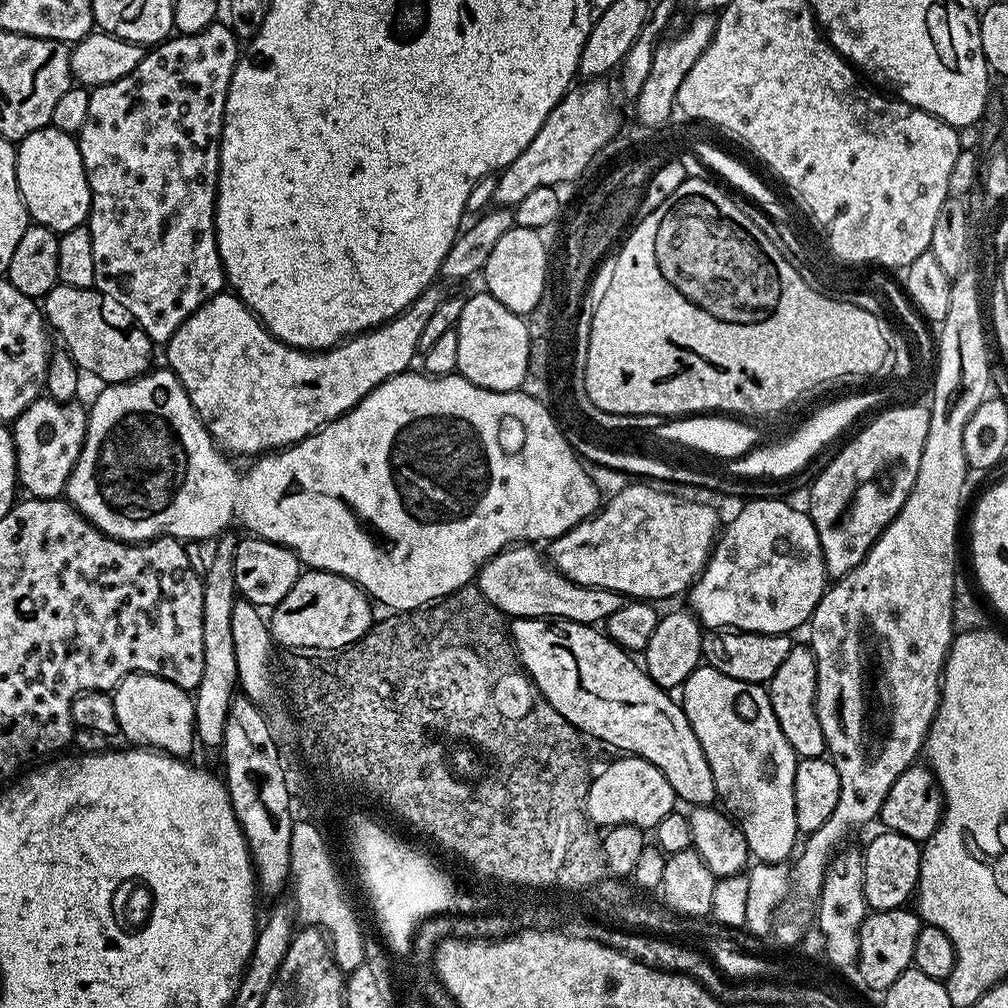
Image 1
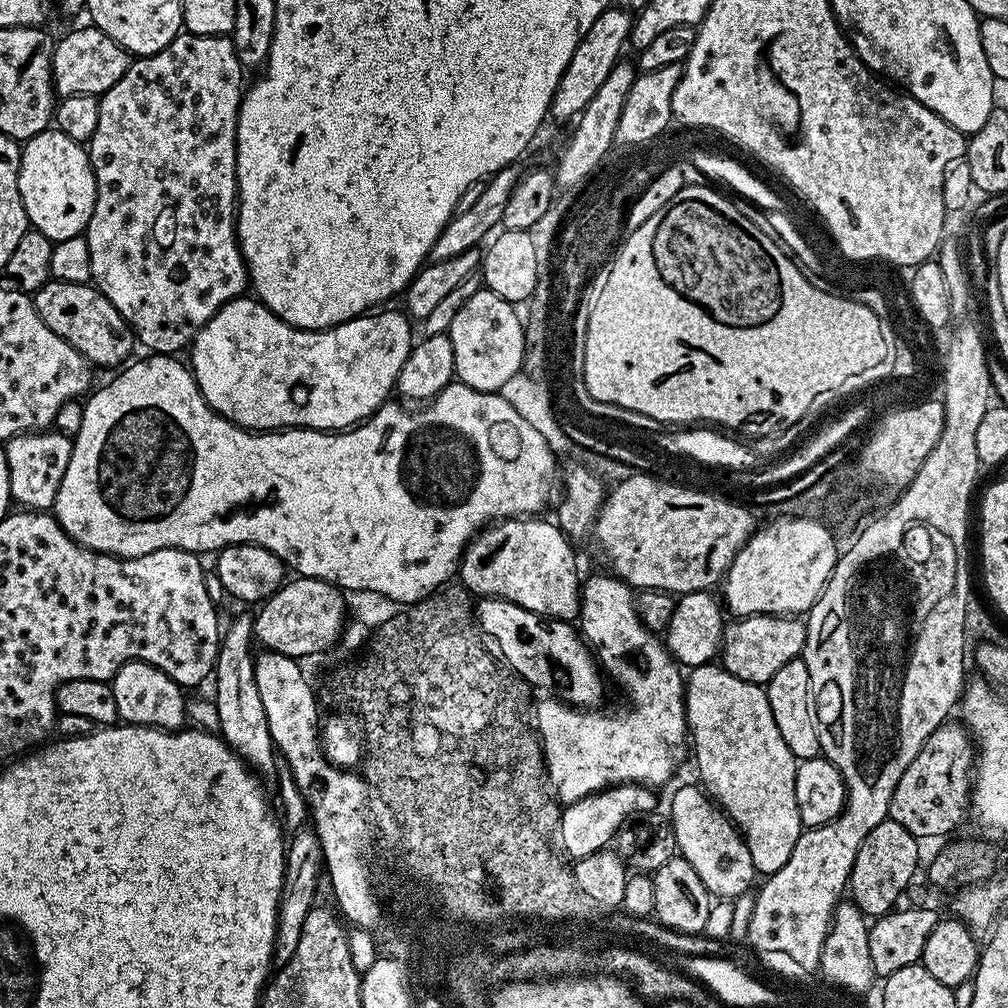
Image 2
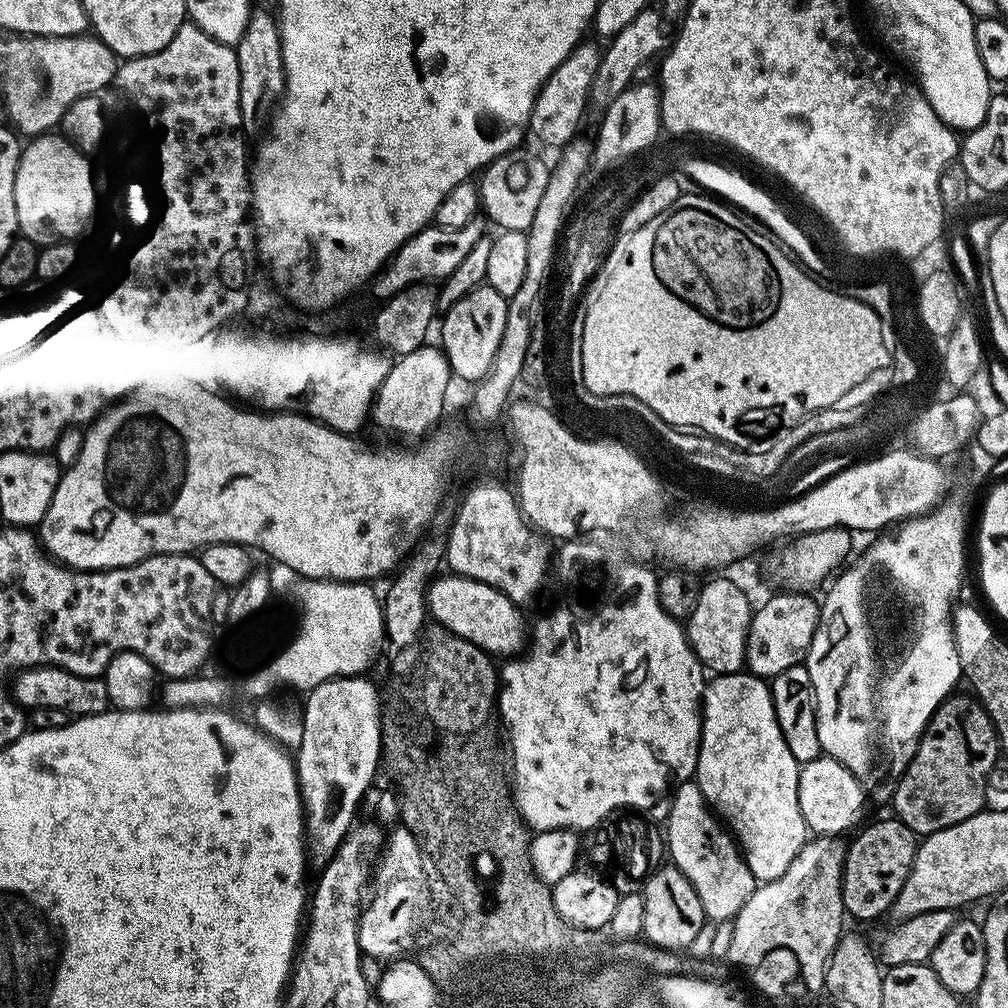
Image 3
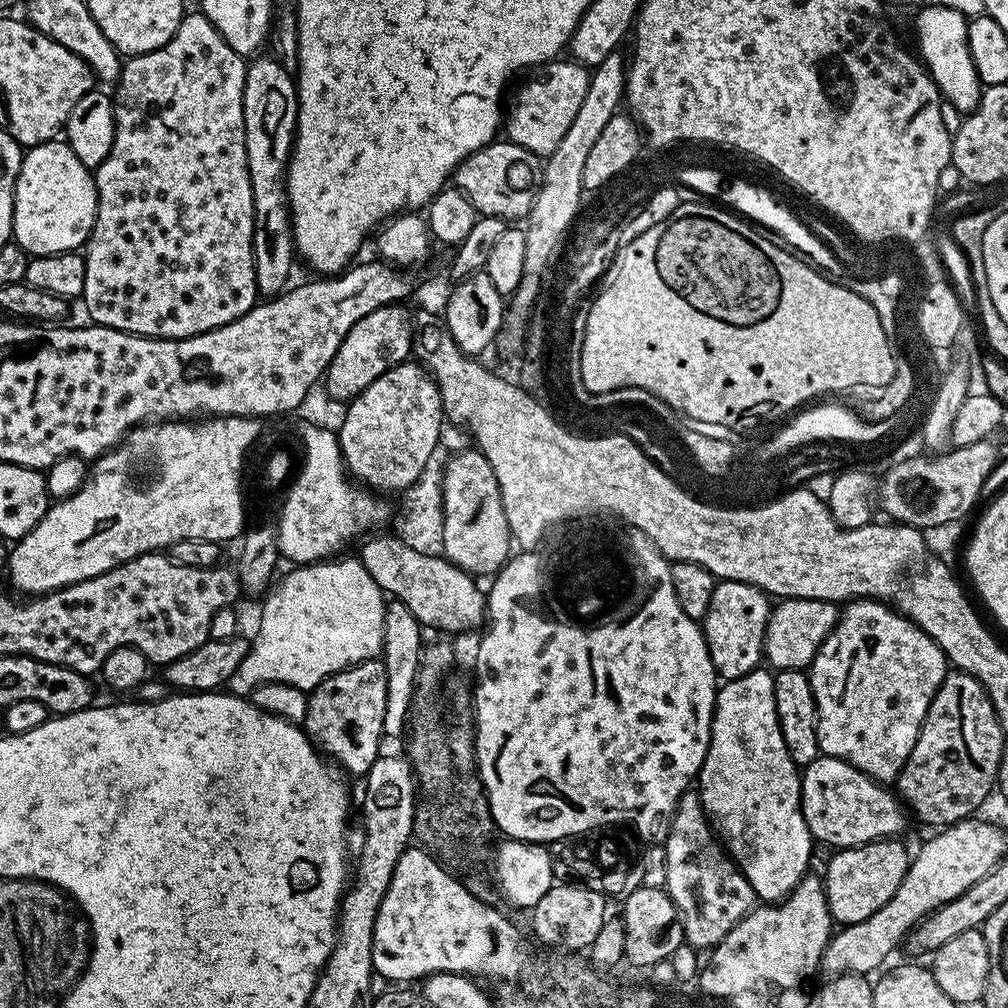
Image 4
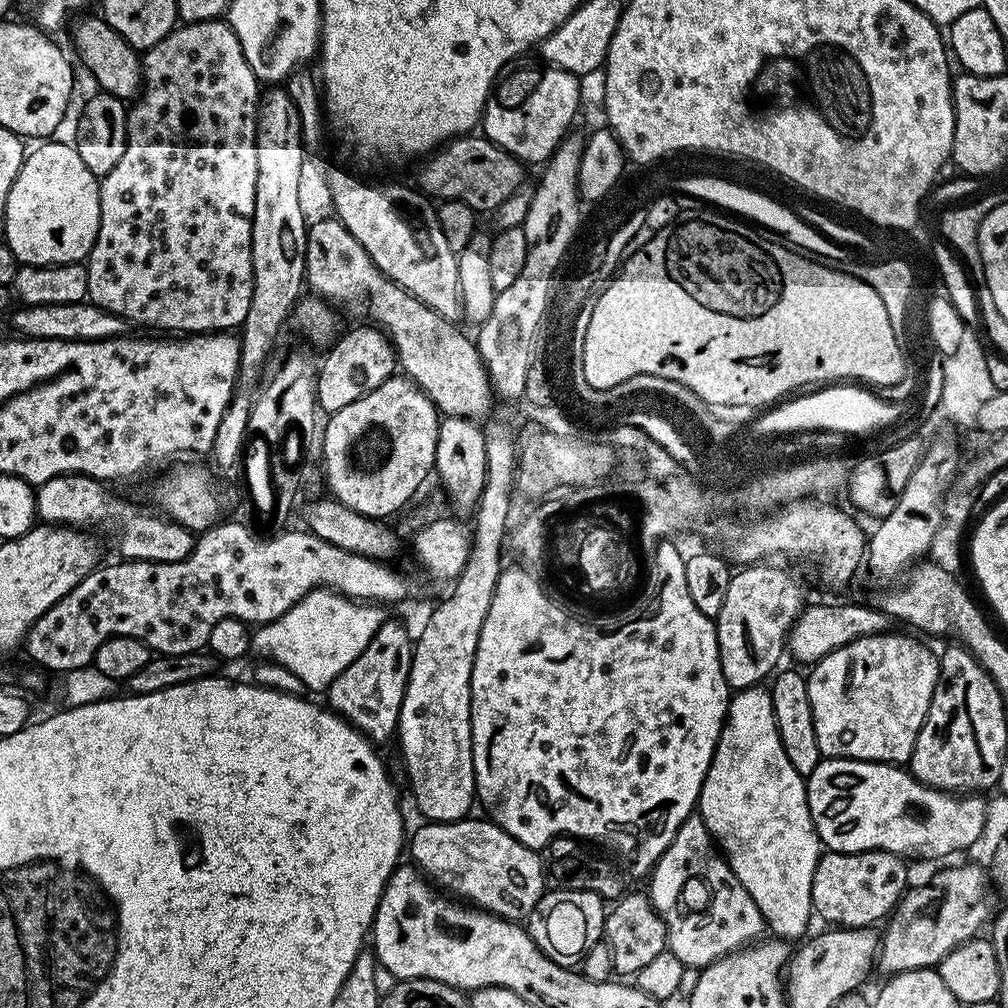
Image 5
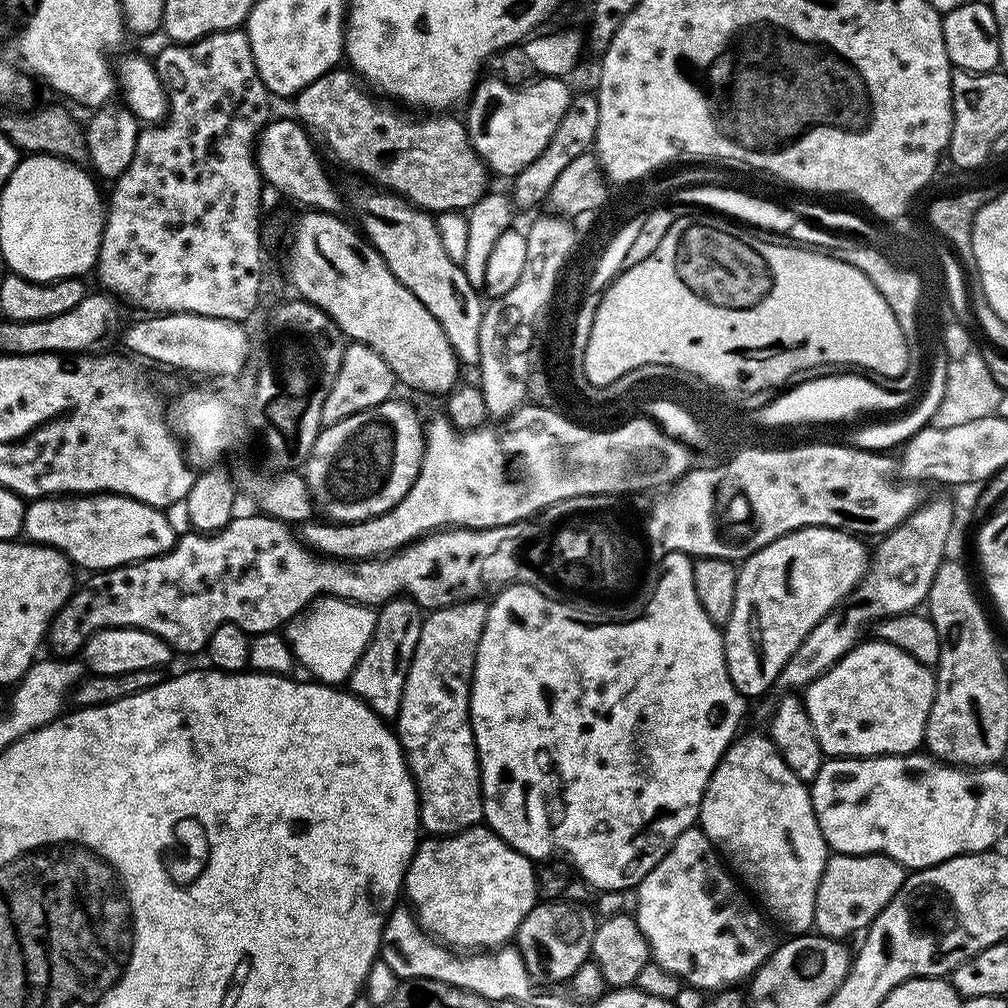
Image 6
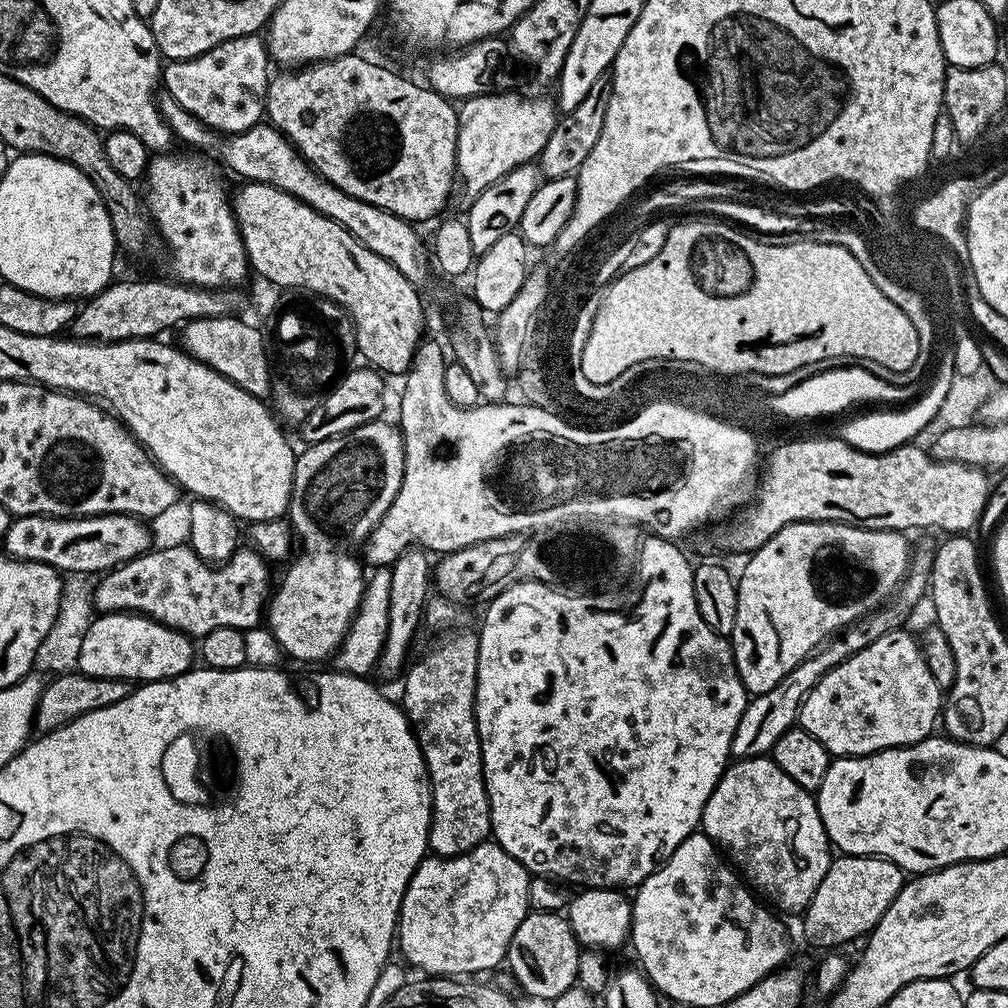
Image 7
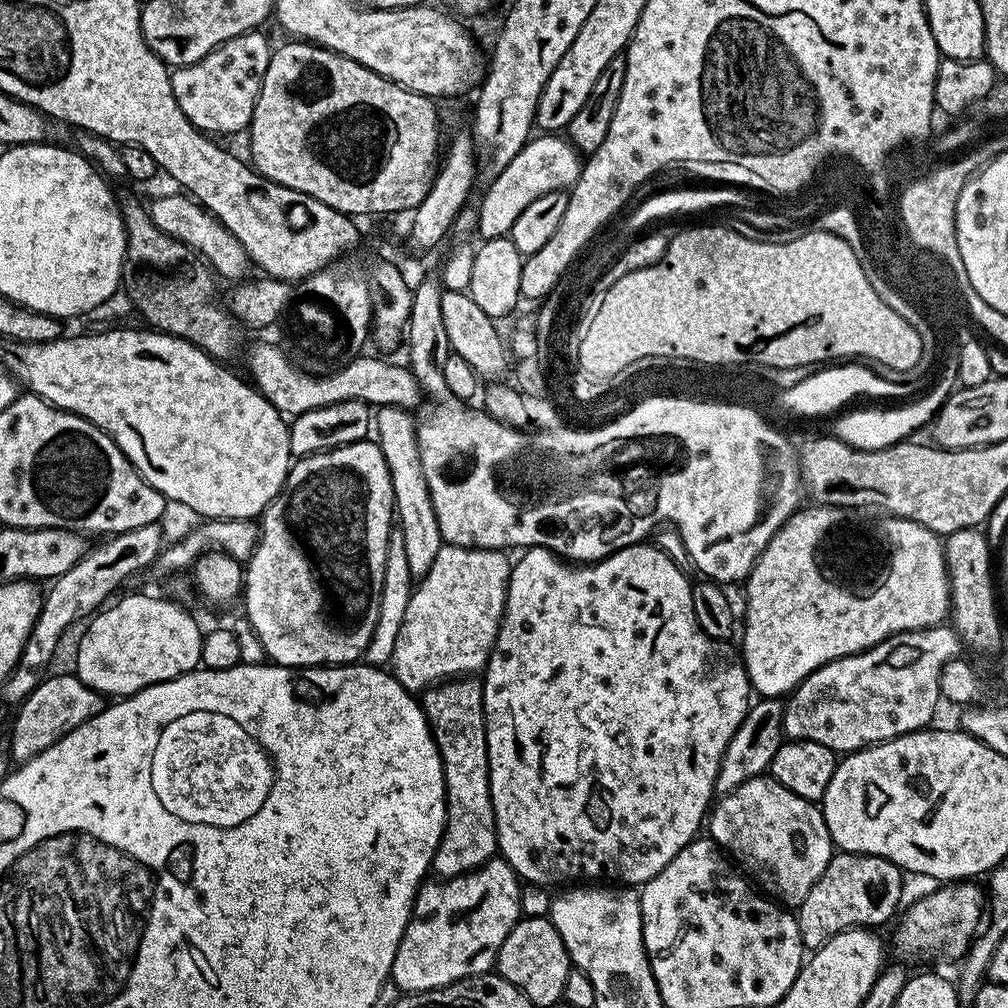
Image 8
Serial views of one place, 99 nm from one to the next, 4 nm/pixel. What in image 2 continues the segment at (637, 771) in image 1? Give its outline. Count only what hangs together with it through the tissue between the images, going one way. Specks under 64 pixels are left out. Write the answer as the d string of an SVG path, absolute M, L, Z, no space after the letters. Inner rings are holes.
M621 784L612 788L606 788L601 792L590 795L574 804L567 805L561 811L560 823L558 825L558 842L560 840L566 853L570 854L571 859L577 860L582 857L598 851L603 851L609 844L607 844L619 830L623 824L624 819L636 815L638 812L642 816L649 815L656 806L657 794L651 787L639 784Z

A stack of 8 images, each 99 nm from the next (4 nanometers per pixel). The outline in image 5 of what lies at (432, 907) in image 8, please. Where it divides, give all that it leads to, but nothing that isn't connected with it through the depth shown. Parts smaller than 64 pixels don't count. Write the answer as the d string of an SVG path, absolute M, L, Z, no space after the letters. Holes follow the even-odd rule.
M465 818L445 824L421 823L421 828L413 836L411 833L410 836L410 852L412 848L412 856L417 860L415 863L441 889L449 888L449 890L444 890L469 905L513 922L527 917L546 891L546 873L541 857L533 849L526 847L525 844L519 844L509 832L503 832L499 826L492 823L491 819L472 819Z

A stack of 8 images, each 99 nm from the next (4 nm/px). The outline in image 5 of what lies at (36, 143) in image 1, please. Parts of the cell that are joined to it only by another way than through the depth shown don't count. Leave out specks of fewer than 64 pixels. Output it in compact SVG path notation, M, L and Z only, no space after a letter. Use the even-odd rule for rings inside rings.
M44 142L41 148L36 148L27 153L24 157L24 164L20 168L20 173L18 174L18 178L14 182L14 186L10 190L10 194L8 195L8 201L6 202L6 206L2 210L2 216L4 216L4 236L3 239L6 241L8 245L8 249L14 253L20 264L37 264L38 266L46 266L47 264L79 264L81 262L87 261L88 255L90 254L90 250L94 246L94 242L98 238L98 226L100 225L100 180L97 176L91 172L90 170L86 170L86 162L82 162L82 158L78 158L78 150L71 143L68 144L48 144L52 142Z

